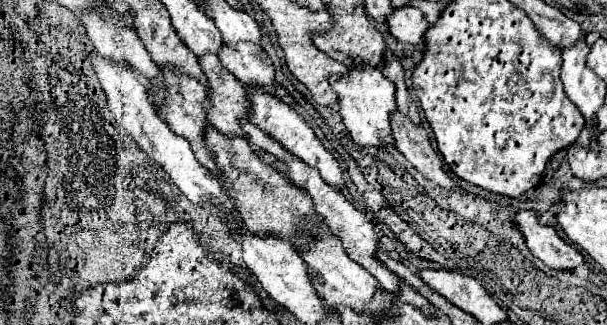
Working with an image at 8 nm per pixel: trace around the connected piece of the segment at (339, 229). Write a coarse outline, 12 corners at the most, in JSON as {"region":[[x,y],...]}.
{"region":[[243,123],[253,151],[287,163],[291,183],[313,197],[317,213],[347,255],[399,293],[403,279],[375,257],[373,225],[317,169]]}

